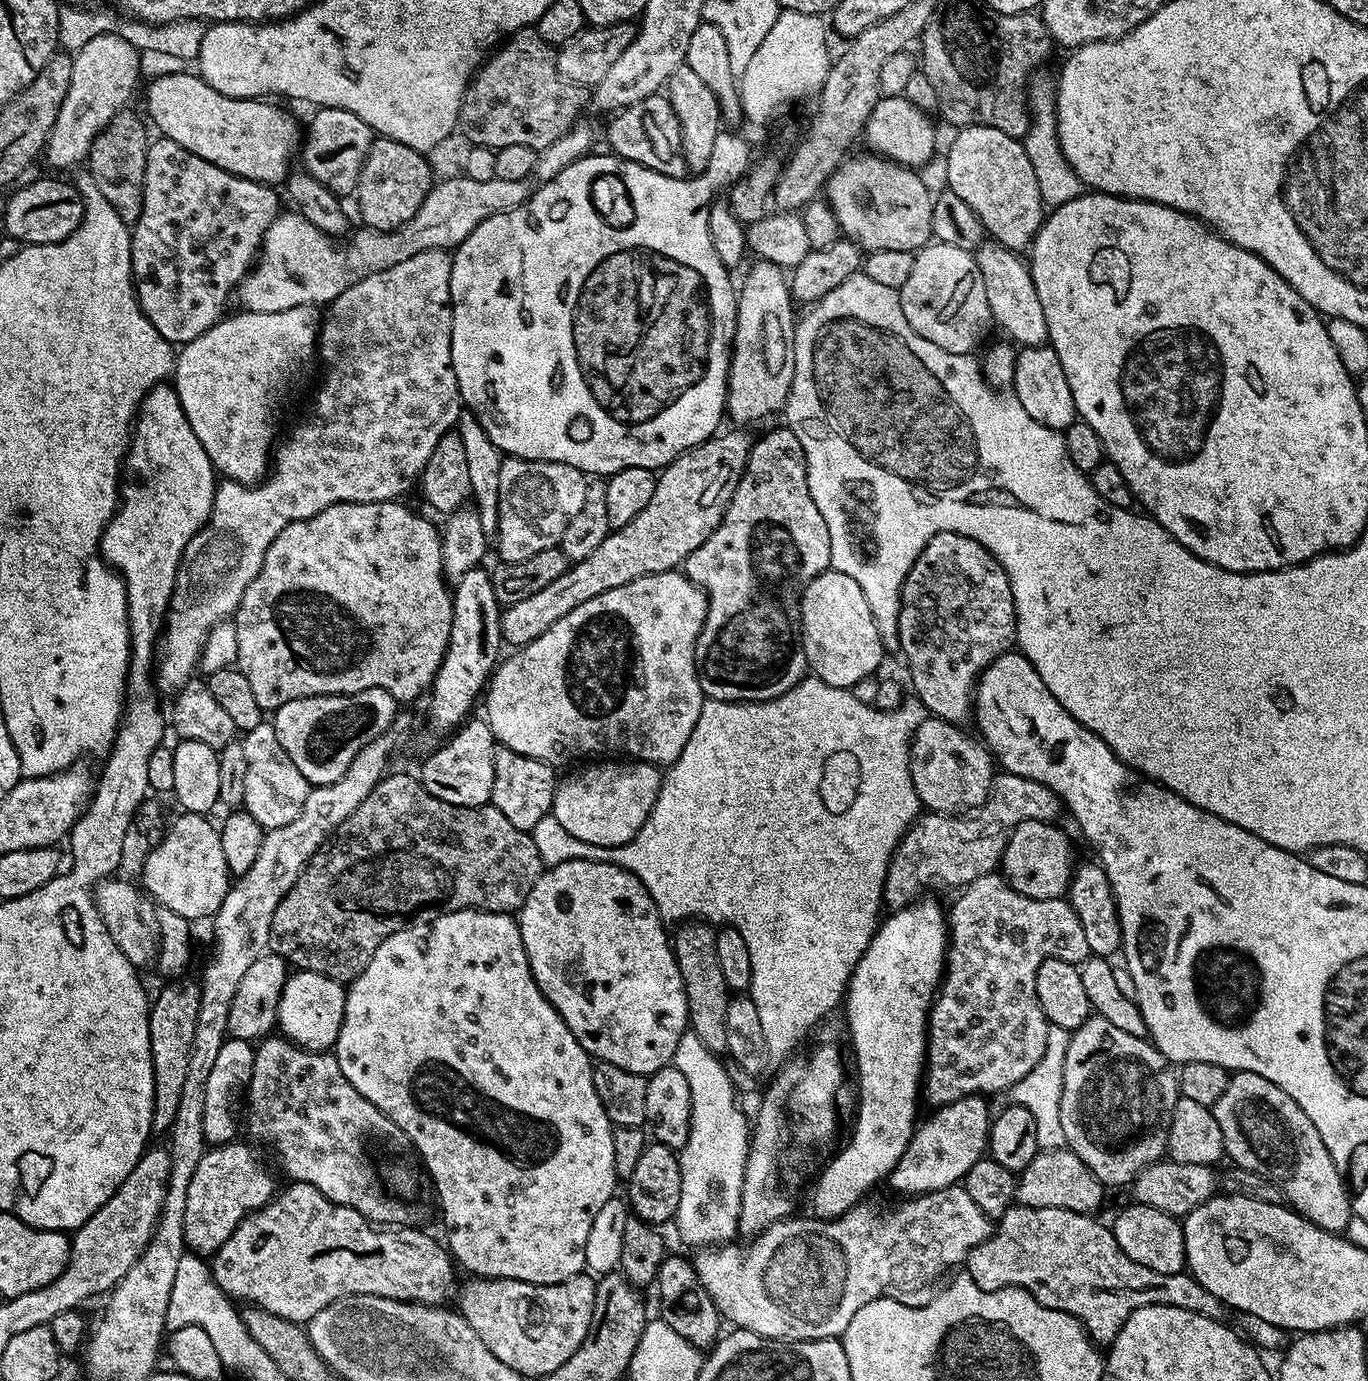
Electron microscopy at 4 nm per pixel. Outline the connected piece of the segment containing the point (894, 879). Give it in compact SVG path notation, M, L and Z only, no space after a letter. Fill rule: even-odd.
M997 771L992 778L990 794L986 802L971 814L953 814L944 816L941 812L928 812L921 815L908 827L896 853L888 864L888 873L884 879L883 903L892 910L906 907L925 895L924 888L956 888L974 882L974 878L982 878L986 874L996 872L1000 868L1000 859L1004 856L1006 842L1010 842L1010 834L1022 822L1027 820L1055 821L1056 815L1062 812L1062 802L1042 782L1034 782L1030 778L1022 778L1013 772Z

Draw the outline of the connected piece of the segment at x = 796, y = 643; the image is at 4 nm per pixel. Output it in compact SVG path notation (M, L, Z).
M780 426L773 432L765 434L761 440L757 439L752 445L752 452L748 455L748 464L744 468L744 473L740 475L738 486L734 490L734 498L726 510L720 525L684 559L682 571L685 576L699 584L704 593L708 596L708 613L704 619L704 625L700 631L699 638L696 639L696 673L700 675L700 688L704 691L705 697L709 700L727 700L729 702L759 702L761 700L778 700L782 694L786 694L805 679L808 659L804 657L804 642L798 638L797 629L794 627L794 620L788 617L788 612L784 607L788 603L793 603L798 590L803 589L805 584L809 584L818 574L829 571L832 559L830 558L830 530L826 530L826 521L823 520L818 506L814 506L814 498L810 498L810 486L808 485L808 469L804 467L804 451L802 442L787 426Z

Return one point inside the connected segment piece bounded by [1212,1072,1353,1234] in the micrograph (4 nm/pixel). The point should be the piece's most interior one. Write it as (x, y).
(1264, 1130)

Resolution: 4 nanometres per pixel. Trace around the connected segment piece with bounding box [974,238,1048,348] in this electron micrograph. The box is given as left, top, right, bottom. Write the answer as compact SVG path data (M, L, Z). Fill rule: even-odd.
M991 238L985 239L974 255L982 274L982 286L986 286L986 302L990 306L995 327L1004 328L1009 341L1025 348L1047 345L1046 314L1042 314L1042 302L1038 299L1038 290L1034 290L1034 278L1029 265L1025 261L1023 264L1017 253L1003 248Z

